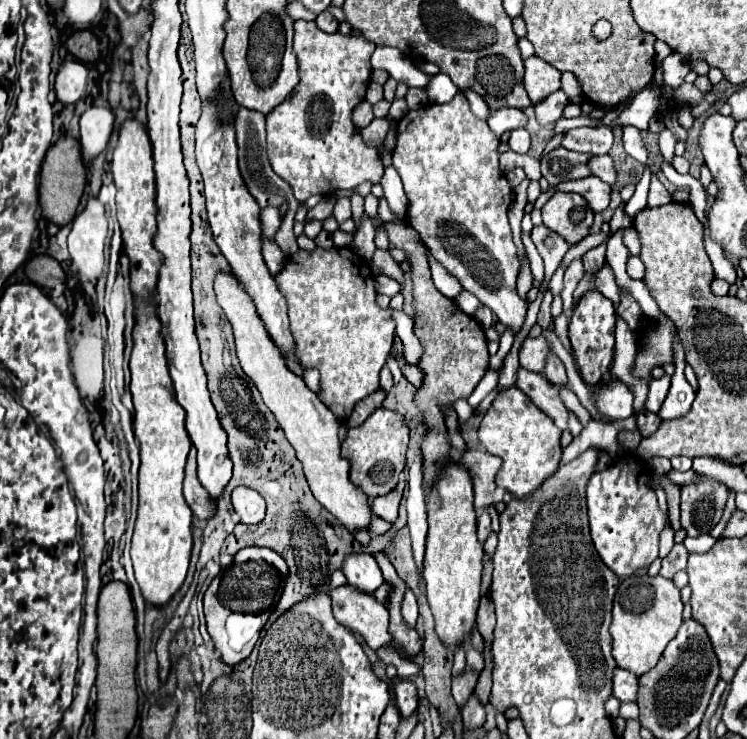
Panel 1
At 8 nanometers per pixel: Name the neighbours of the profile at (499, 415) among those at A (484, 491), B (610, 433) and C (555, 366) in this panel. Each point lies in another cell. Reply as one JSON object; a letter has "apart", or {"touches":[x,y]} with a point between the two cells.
{"A":{"touches":[499,467]},"B":{"touches":[560,458]},"C":"apart"}

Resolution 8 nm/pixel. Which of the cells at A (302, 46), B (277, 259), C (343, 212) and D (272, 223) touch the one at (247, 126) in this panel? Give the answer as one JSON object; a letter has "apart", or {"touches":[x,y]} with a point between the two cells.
{"A":{"touches":[271,165]},"B":{"touches":[281,248]},"C":"apart","D":{"touches":[280,226]}}

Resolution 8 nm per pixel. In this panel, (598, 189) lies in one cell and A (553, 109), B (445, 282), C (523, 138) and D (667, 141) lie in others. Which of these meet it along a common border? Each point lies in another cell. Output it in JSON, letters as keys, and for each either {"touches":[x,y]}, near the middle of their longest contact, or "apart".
{"A":"apart","B":"apart","C":"apart","D":"apart"}

